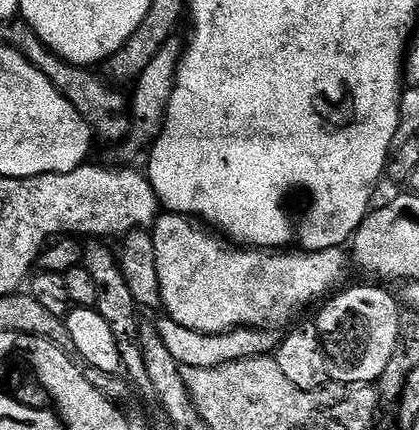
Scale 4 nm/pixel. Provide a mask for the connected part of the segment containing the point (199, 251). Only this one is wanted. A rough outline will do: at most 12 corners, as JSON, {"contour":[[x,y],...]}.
{"contour":[[159,212],[165,316],[274,331],[343,284],[341,248],[235,247]]}

